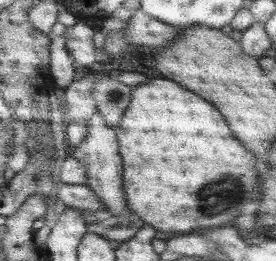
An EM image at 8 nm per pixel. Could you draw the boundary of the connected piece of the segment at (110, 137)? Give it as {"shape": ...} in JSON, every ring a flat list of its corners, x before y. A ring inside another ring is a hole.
{"shape":[[98,113,94,115,94,119,88,121,88,137,86,141,72,151,74,157,78,157,86,169,88,169,88,187,92,187,104,201,104,205,108,207,108,217,120,217,124,215,126,205,126,197,124,197,124,183,122,183,122,155,120,155,120,147,118,147,118,137,116,131,112,129,112,125,104,119,104,115]]}

